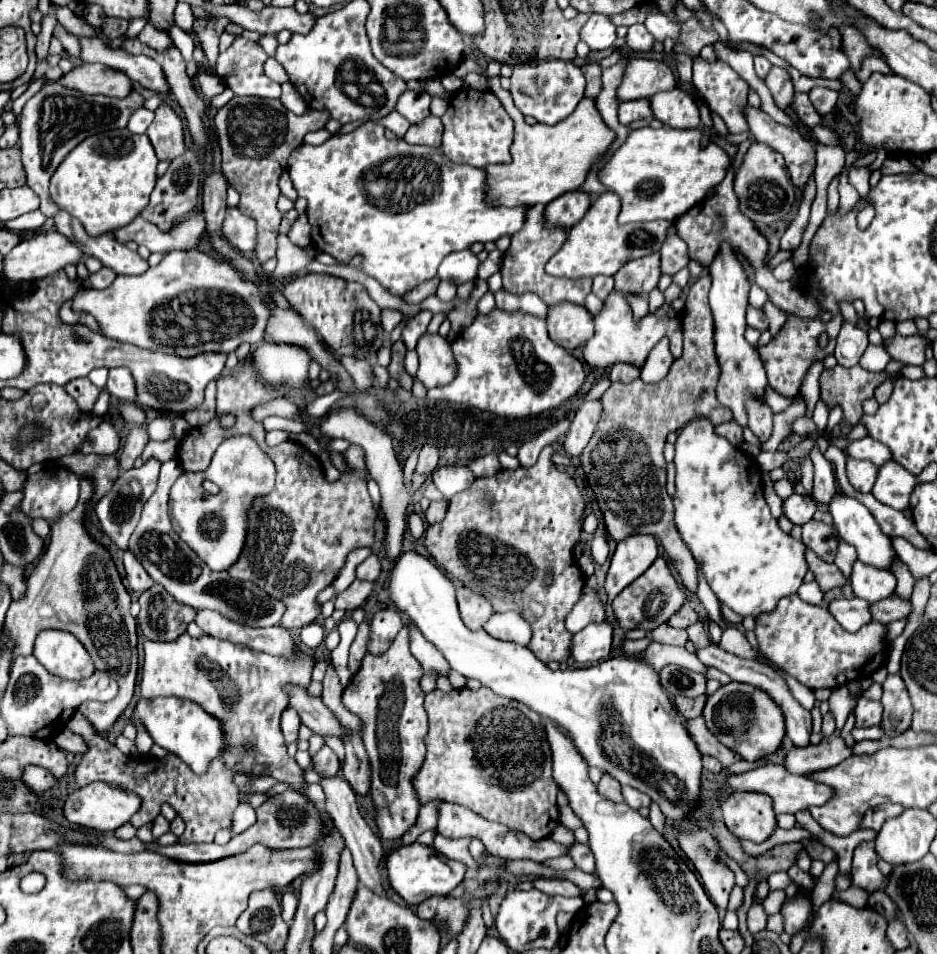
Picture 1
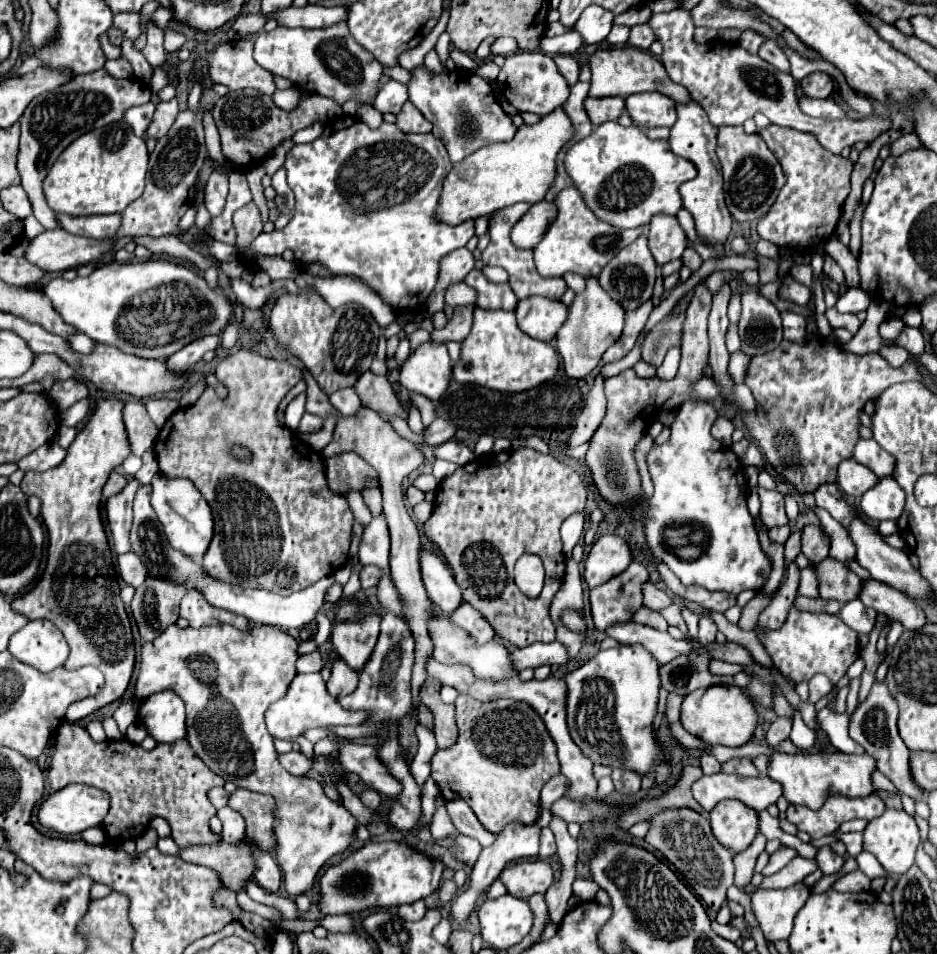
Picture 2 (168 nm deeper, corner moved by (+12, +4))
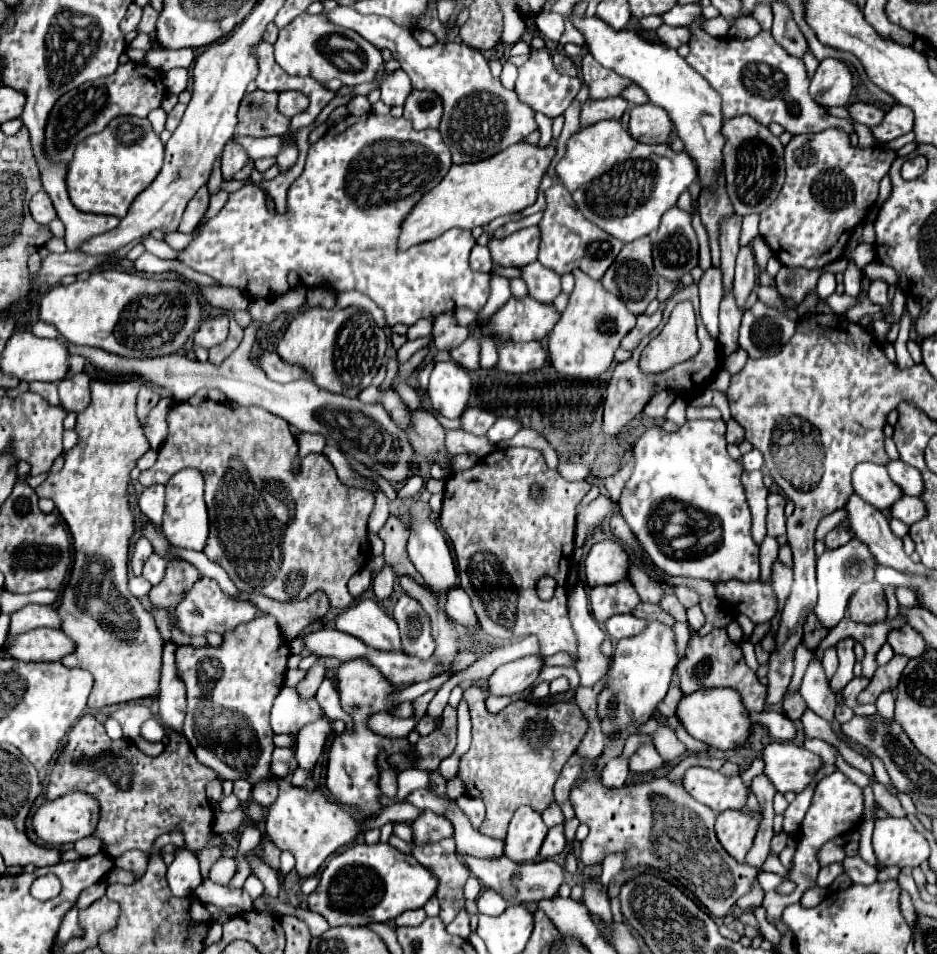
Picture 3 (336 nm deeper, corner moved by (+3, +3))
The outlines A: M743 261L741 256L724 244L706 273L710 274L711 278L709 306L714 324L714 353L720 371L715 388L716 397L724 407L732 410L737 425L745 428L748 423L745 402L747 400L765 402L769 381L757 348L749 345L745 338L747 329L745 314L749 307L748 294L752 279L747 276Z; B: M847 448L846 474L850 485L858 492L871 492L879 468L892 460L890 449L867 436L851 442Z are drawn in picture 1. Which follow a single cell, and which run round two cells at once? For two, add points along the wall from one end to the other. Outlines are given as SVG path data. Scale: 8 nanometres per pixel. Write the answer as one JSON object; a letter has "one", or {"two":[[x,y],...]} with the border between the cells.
{"A":"one","B":{"two":[[848,456],[857,459],[867,459],[878,468]]}}

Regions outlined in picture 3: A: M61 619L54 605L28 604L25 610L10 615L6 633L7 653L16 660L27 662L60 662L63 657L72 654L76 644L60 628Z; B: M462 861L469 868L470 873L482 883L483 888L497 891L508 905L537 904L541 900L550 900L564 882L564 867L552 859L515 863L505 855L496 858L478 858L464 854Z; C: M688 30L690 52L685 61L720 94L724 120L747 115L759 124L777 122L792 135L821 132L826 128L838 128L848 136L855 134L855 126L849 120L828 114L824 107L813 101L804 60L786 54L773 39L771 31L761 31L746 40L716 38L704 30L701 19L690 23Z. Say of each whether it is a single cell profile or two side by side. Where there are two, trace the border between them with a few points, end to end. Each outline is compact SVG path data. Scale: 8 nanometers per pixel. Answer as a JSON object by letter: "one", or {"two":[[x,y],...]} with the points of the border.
{"A":{"two":[[59,627],[34,627],[7,643]]},"B":"one","C":"one"}

